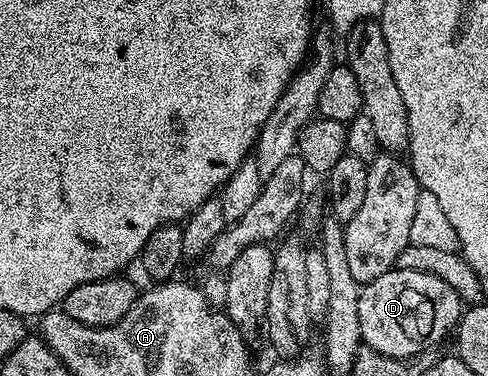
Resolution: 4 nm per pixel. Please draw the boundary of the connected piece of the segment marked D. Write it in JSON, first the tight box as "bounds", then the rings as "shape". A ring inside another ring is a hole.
{"bounds":[358,268,460,358],"shape":[[[396,268],[382,274],[374,282],[363,285],[358,302],[360,339],[367,347],[393,358],[411,358],[429,346],[436,346],[444,335],[451,333],[460,319],[460,295],[442,278],[422,274],[418,270]]]}

